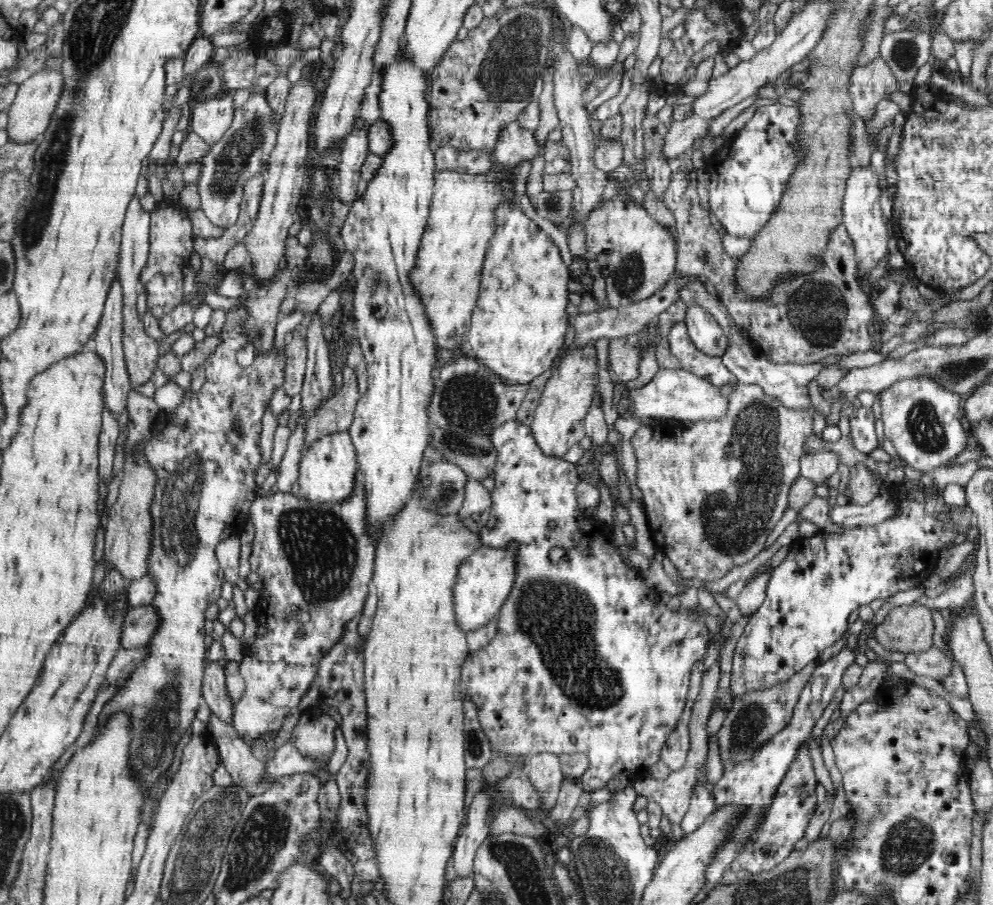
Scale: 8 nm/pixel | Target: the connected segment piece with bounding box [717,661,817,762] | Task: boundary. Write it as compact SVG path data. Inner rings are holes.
M816 661L809 662L784 683L778 683L766 690L754 690L736 696L732 710L726 714L727 717L717 732L720 758L734 762L745 761L761 744L778 734L790 722L800 693L816 667Z

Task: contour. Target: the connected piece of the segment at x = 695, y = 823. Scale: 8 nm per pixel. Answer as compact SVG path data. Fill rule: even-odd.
M706 760L696 776L696 786L693 789L690 806L679 824L685 836L694 833L699 826L702 826L704 820L712 814L715 808L715 800L711 793L712 785L708 782L705 783L707 776L704 771L705 767ZM698 782L701 784L697 784Z

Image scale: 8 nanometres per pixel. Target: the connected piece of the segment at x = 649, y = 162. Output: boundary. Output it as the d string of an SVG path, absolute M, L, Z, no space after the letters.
M658 124L656 134L643 134L644 146L646 149L646 164L644 164L649 190L653 196L663 200L664 192L670 184L671 168L669 163L662 157L663 138L667 126Z

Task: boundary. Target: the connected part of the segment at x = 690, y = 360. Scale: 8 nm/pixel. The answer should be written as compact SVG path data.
M685 321L672 326L668 334L668 342L672 354L687 372L696 374L718 387L725 383L732 383L732 385L739 383L738 378L725 368L720 357L709 356L694 345L694 341L687 333Z

